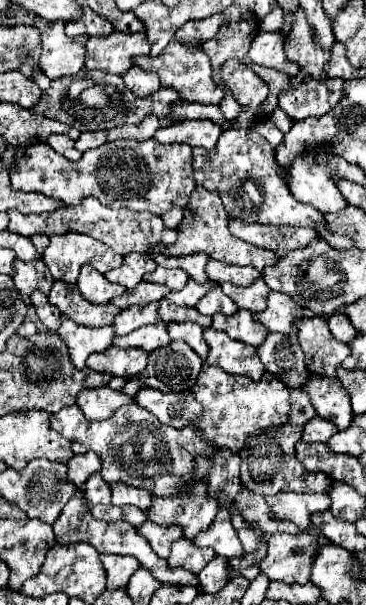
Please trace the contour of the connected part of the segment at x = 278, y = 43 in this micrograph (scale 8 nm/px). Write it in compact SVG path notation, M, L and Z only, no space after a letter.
M260 31L250 47L250 59L262 67L270 67L276 69L280 73L286 73L290 77L294 77L300 67L294 65L292 61L286 59L284 53L284 37L280 33L264 33Z

